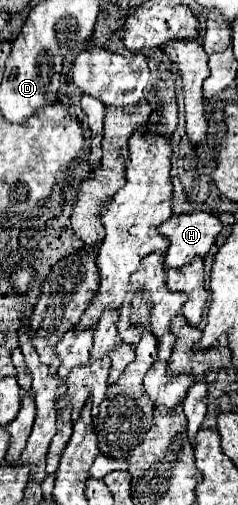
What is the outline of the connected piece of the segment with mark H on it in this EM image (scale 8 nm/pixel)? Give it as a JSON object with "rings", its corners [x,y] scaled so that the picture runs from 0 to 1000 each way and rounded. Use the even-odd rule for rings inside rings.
{"rings":[[[815,418],[723,426],[689,446],[672,446],[672,461],[714,473],[697,529],[773,529],[815,509],[857,509],[908,481],[924,457],[933,442],[891,422]]]}

